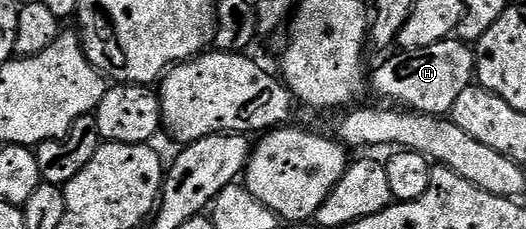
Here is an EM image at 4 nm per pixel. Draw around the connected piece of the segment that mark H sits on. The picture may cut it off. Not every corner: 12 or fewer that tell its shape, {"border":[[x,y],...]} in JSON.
{"border":[[448,39],[396,52],[375,73],[388,102],[450,114],[476,80],[475,51]]}

